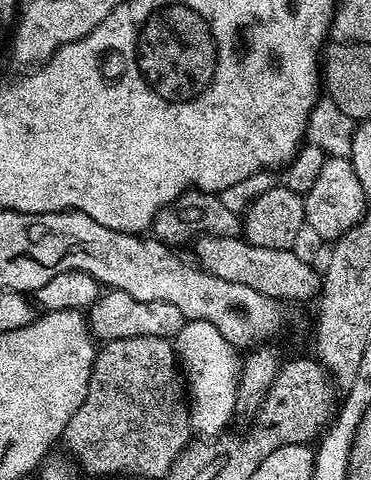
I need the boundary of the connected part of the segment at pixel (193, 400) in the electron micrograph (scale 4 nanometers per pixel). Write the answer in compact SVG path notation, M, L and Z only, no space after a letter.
M186 320L172 337L176 363L188 393L190 427L199 437L213 438L223 431L230 419L235 419L236 394L240 356L234 345L212 326L212 322Z

